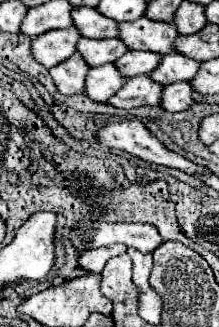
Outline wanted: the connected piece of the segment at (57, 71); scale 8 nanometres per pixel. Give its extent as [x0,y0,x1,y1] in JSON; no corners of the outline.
[49,52,89,96]

